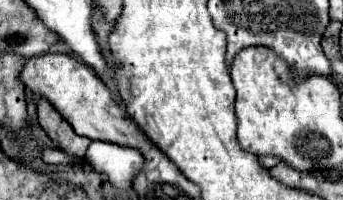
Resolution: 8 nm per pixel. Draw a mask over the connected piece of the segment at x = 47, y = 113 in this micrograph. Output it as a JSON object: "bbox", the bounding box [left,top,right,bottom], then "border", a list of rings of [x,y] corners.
{"bbox":[37,98,91,156],"border":[[[41,98],[37,104],[37,116],[39,116],[39,124],[41,128],[47,132],[47,136],[61,146],[63,152],[71,154],[71,156],[85,156],[85,150],[89,148],[91,140],[77,136],[75,130],[69,126],[69,122],[45,100]]]}

